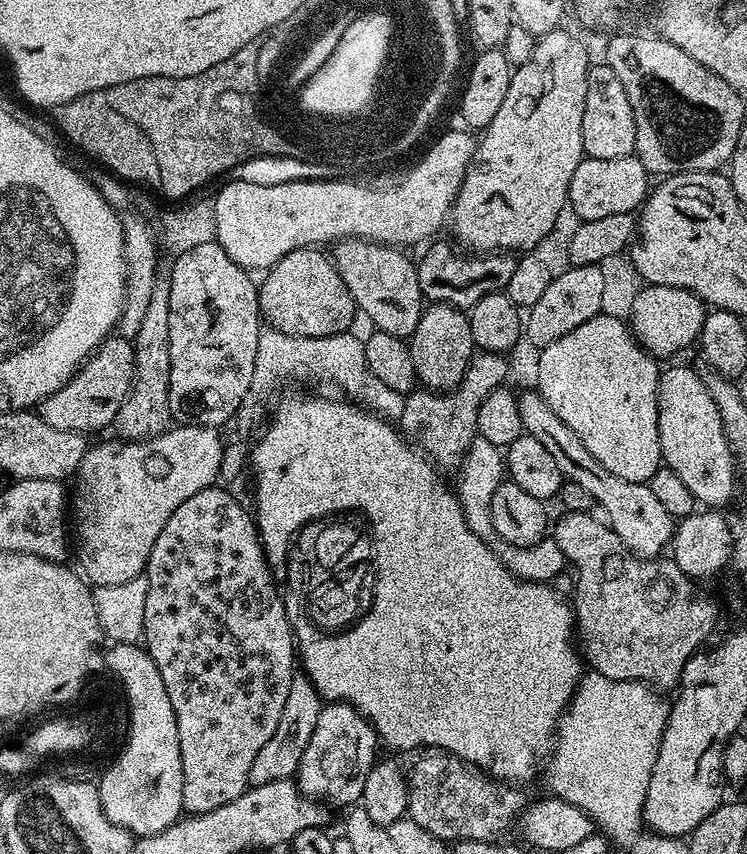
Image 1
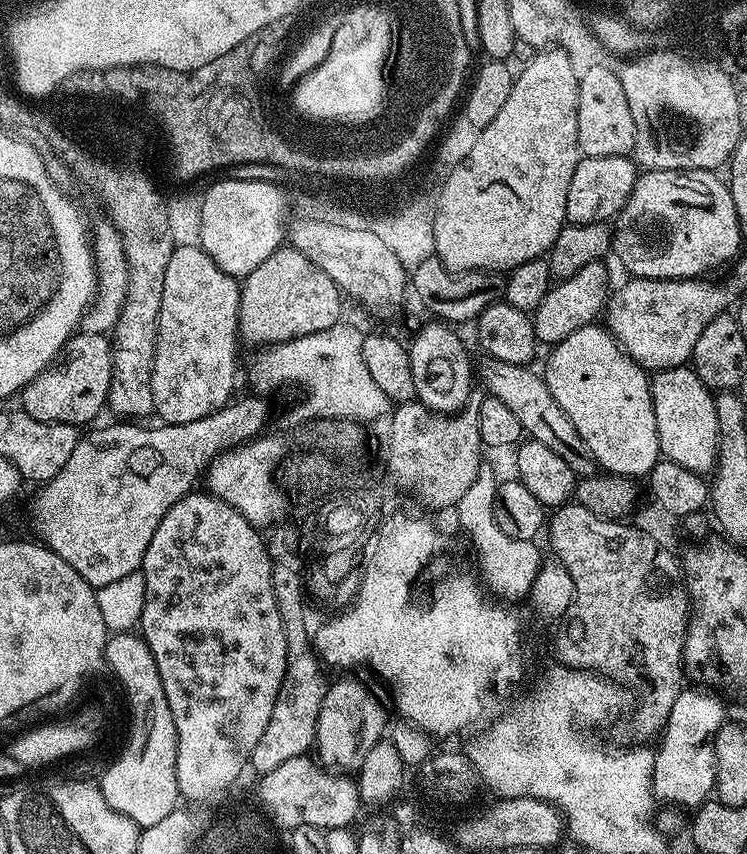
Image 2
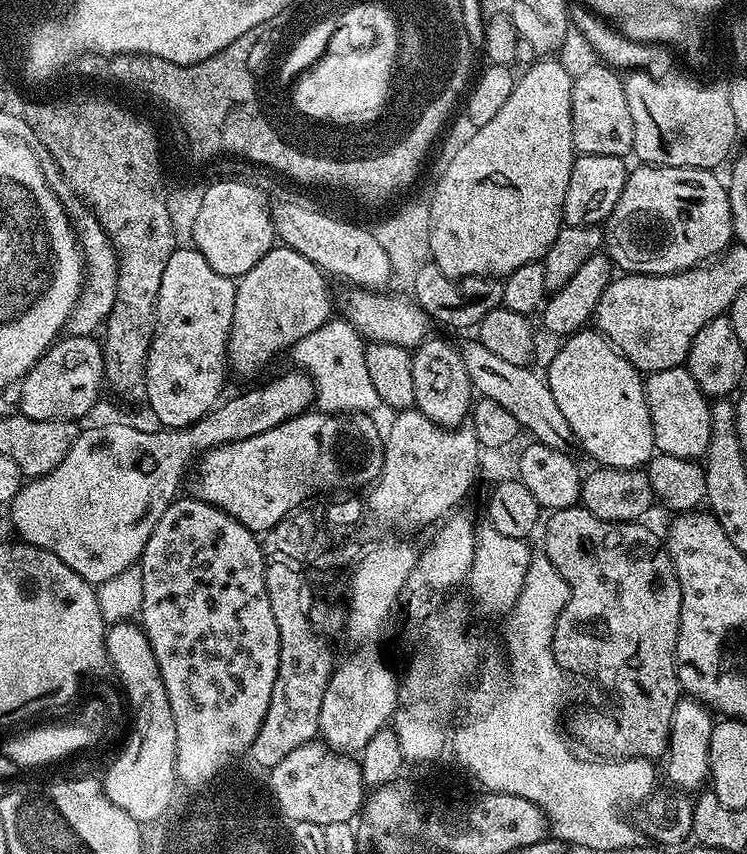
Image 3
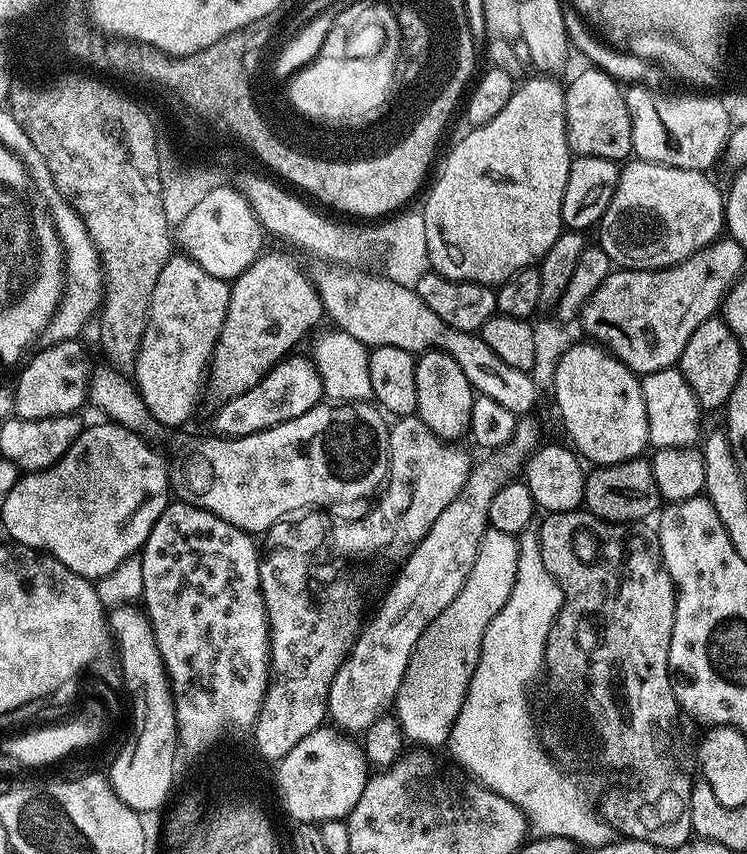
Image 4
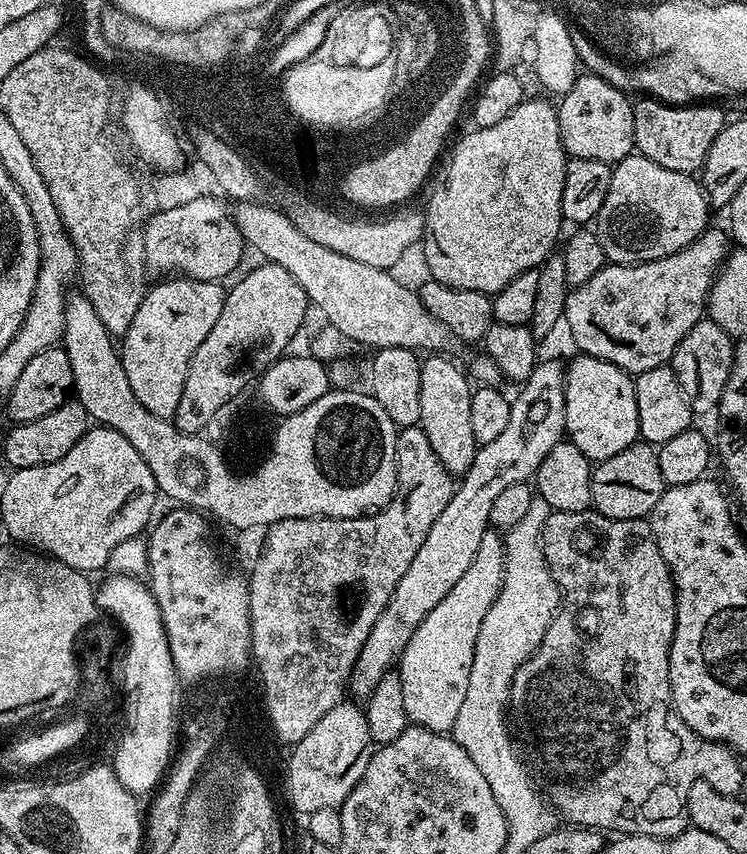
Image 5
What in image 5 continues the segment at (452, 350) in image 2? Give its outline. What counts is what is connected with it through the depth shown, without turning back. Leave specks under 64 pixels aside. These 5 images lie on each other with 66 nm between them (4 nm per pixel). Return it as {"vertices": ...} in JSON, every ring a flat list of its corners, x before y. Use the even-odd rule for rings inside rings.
{"vertices":[[432,354,429,360,425,359,420,365,420,393,422,394,422,414,420,415,419,427,424,429,426,438,438,458,438,462,444,471,453,477,463,477,466,470,470,470,470,462,476,457,477,443,474,438,474,430,470,426,470,398,474,391,469,377,444,354]]}

